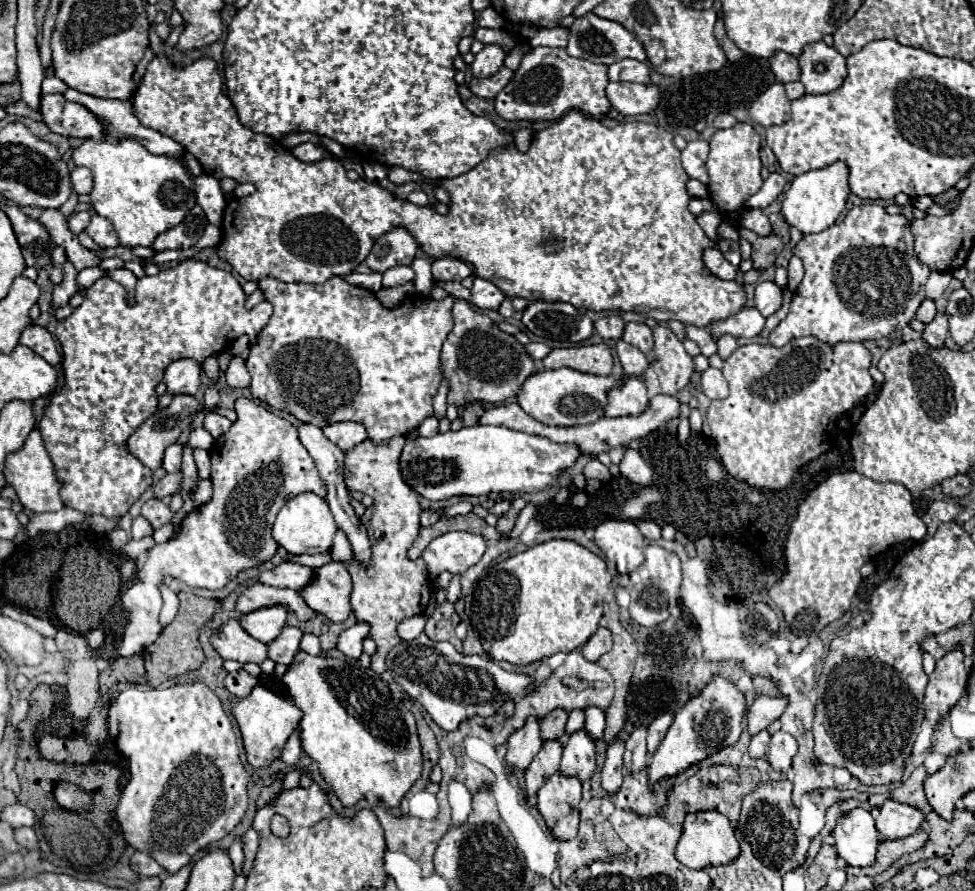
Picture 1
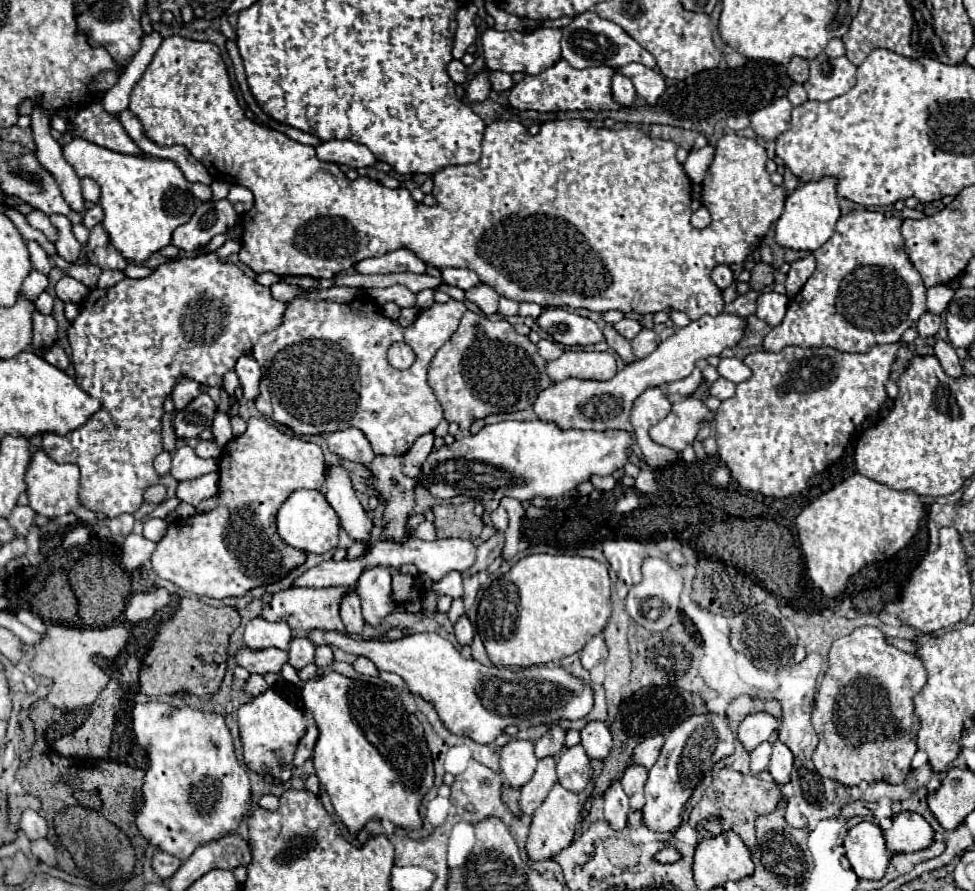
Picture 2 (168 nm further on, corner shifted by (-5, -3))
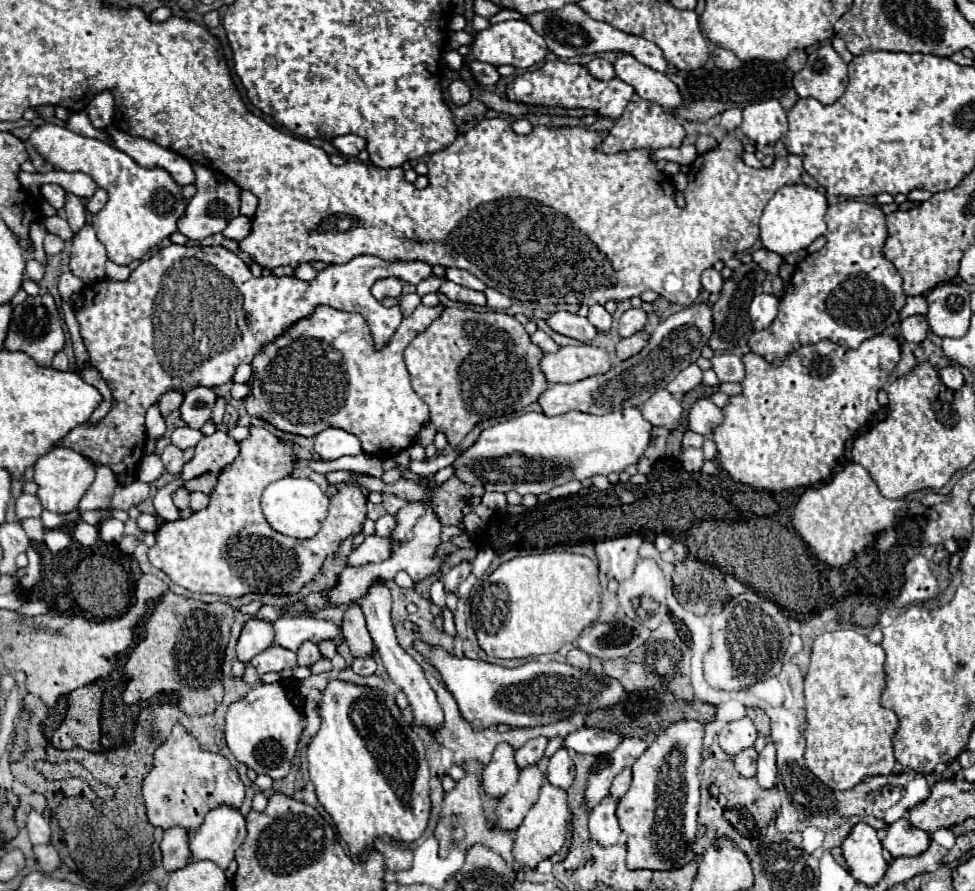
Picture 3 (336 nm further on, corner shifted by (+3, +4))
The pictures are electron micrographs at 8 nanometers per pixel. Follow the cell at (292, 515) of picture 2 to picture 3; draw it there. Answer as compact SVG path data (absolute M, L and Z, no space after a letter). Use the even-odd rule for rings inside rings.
M286 476L286 478L280 478L280 480L272 482L264 490L260 506L262 506L264 518L268 520L268 524L276 532L292 536L292 538L310 538L322 526L322 522L324 522L324 518L328 514L328 502L330 500L326 498L326 494L312 480Z

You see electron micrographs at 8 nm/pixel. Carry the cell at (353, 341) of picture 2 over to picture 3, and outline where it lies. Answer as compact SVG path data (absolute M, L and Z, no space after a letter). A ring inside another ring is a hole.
M420 304L410 316L402 318L402 324L398 326L386 348L374 350L370 330L362 316L330 306L318 306L310 318L298 320L284 336L266 344L264 350L252 360L254 374L248 380L250 394L244 400L248 414L266 420L282 432L300 436L316 436L326 430L326 426L340 428L358 436L366 454L380 460L394 458L398 452L416 442L418 432L430 418L428 406L410 386L410 374L406 370L402 352L418 332L424 332L432 324L432 320L442 314L442 310L442 306L428 308Z

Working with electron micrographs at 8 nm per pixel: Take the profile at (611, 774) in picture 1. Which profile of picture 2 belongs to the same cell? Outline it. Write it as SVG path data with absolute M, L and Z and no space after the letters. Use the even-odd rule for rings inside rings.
M616 779L604 793L604 819L614 827L622 829L626 825L626 815L628 815L628 795L624 793L620 779Z

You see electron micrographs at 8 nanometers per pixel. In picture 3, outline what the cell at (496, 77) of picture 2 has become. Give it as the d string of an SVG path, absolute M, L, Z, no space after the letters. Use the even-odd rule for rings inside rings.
M472 60L470 62L470 72L478 80L478 84L482 84L482 86L490 86L490 84L496 84L500 80L498 70L492 64L486 64L486 62Z

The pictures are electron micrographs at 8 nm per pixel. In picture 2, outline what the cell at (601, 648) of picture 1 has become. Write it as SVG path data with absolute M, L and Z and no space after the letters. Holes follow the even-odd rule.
M598 633L598 635L592 637L592 639L586 643L586 647L582 649L580 661L582 661L582 665L590 671L594 665L606 661L606 657L608 657L608 647L606 647L606 643L604 643L604 637Z

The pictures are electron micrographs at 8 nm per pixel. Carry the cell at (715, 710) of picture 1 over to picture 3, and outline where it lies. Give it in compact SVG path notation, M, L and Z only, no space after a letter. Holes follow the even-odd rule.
M696 720L672 724L632 764L632 786L616 806L616 818L628 836L628 870L676 870L696 858L692 842L698 834L700 780L696 772L702 760L702 728Z

